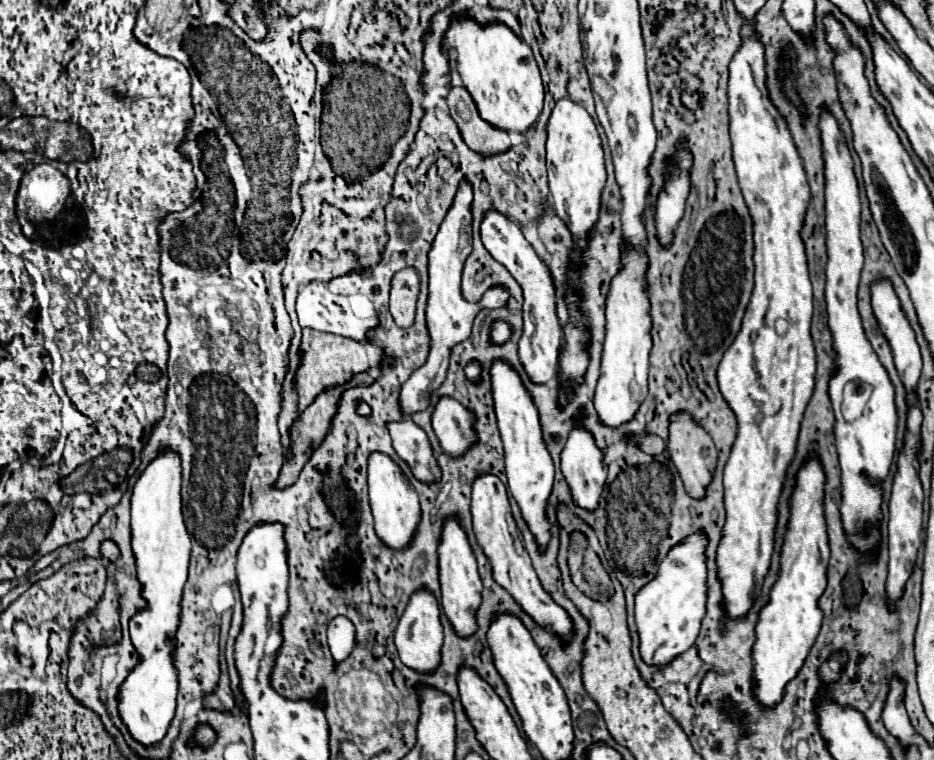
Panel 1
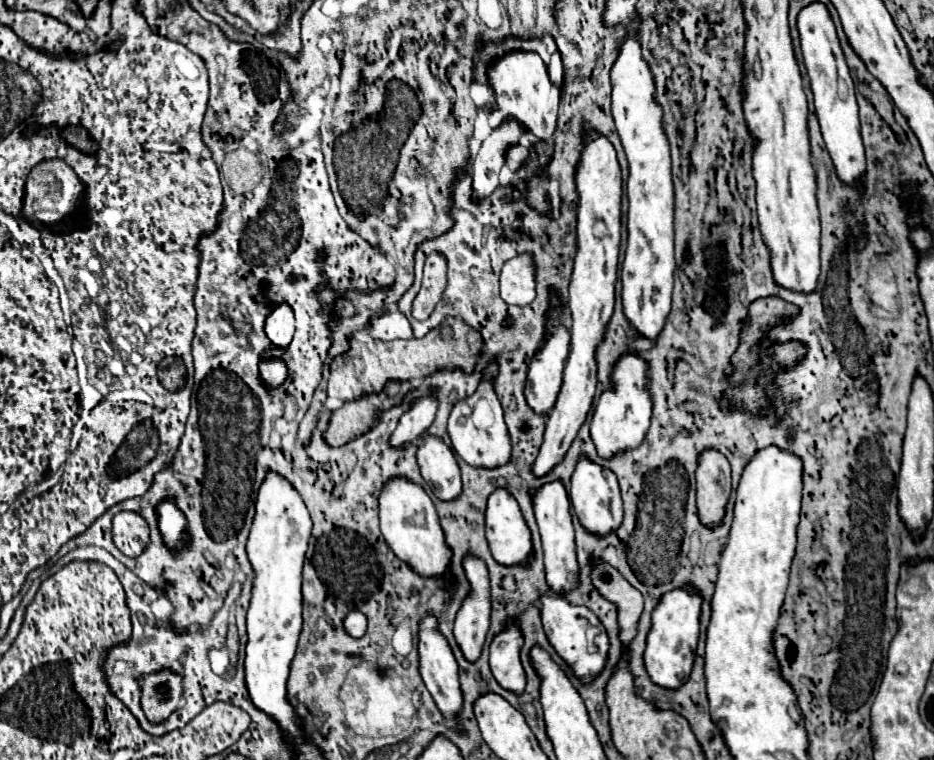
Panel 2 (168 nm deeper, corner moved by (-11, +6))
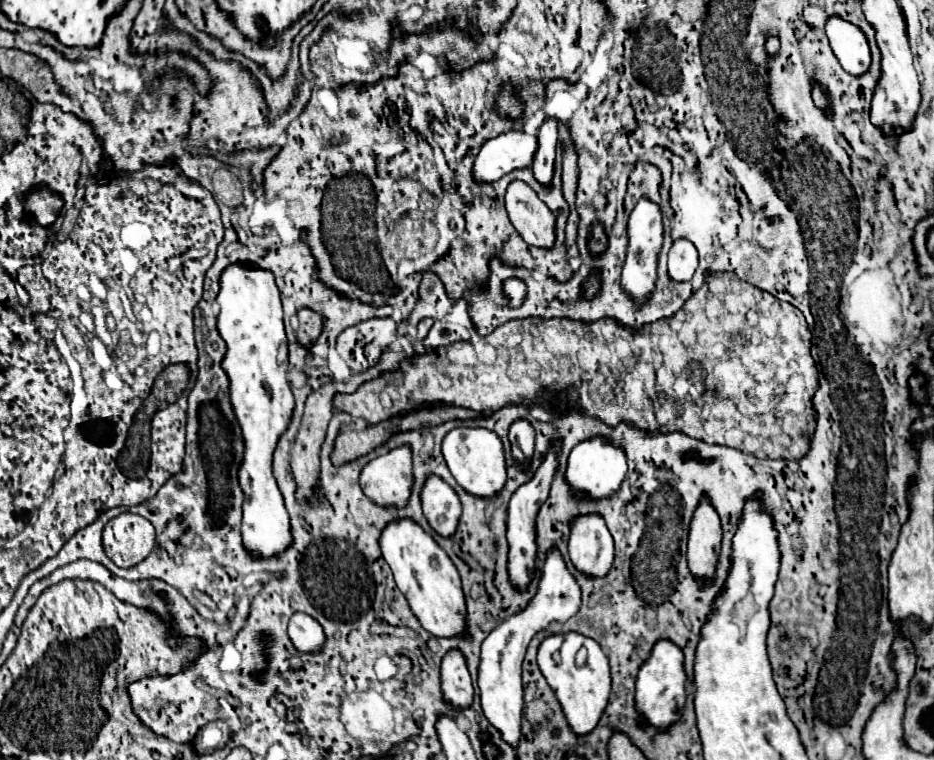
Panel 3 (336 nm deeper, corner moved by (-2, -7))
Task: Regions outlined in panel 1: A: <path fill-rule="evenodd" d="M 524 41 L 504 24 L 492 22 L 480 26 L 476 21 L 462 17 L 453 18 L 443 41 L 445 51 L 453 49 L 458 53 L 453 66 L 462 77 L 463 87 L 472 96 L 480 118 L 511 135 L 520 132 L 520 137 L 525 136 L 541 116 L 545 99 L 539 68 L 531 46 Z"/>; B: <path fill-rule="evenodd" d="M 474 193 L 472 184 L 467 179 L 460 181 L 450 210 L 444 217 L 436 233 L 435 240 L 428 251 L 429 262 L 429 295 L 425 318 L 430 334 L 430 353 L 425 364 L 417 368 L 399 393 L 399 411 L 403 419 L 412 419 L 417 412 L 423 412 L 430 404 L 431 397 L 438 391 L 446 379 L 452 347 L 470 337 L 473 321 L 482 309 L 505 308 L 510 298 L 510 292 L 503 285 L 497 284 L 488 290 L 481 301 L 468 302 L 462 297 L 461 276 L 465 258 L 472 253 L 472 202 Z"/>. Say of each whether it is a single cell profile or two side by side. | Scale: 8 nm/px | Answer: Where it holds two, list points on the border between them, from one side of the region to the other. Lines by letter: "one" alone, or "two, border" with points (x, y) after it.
A: one
B: one

